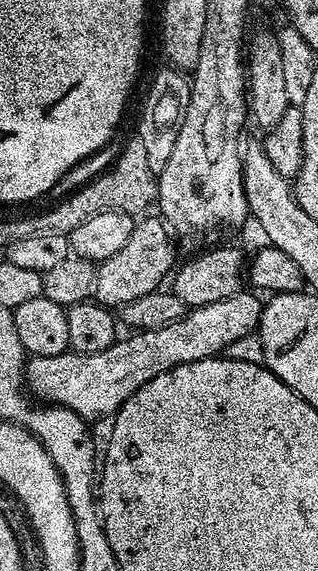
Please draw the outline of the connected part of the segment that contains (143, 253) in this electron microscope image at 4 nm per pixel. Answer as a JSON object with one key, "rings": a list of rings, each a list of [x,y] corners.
{"rings":[[[146,215],[135,220],[132,235],[128,235],[128,243],[124,243],[124,247],[120,247],[120,251],[116,251],[112,259],[101,262],[97,266],[93,296],[98,304],[107,307],[127,305],[144,295],[155,292],[161,286],[158,284],[165,277],[167,280],[171,276],[176,265],[174,245],[170,242],[171,230],[161,216],[150,216]]]}

